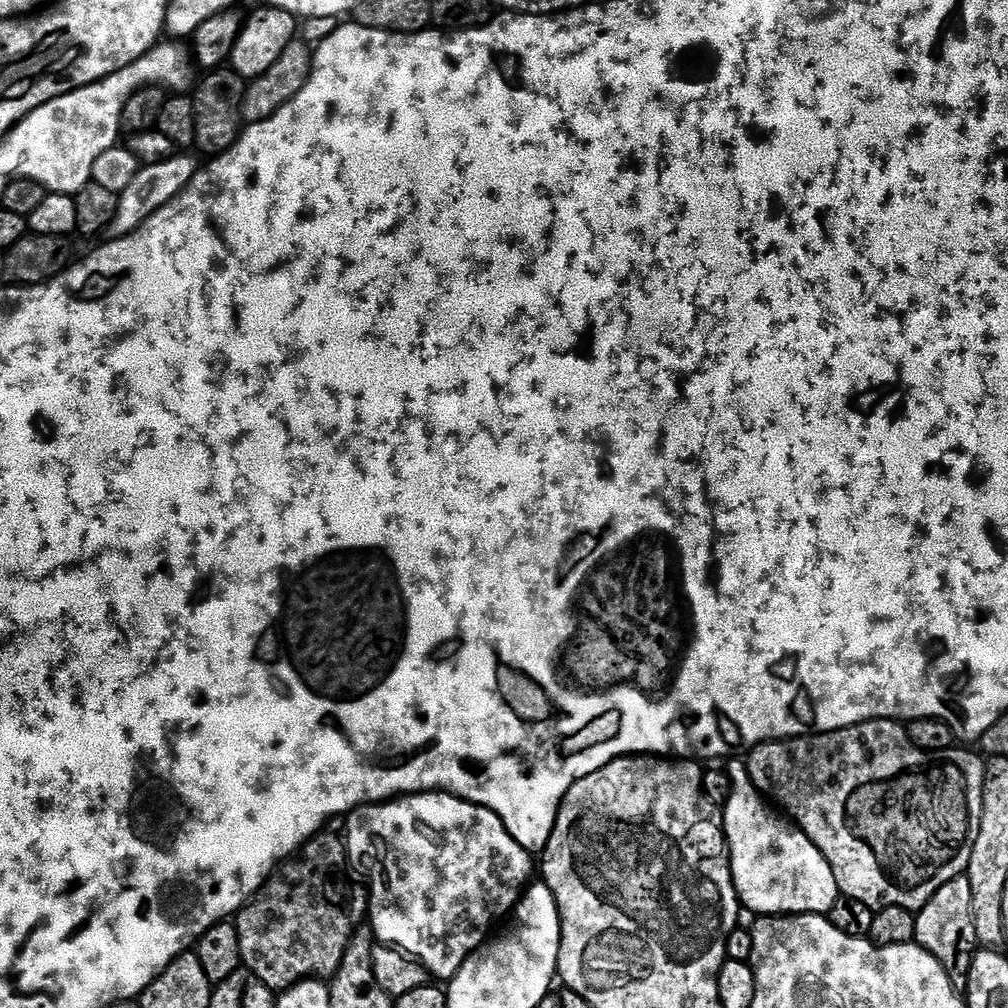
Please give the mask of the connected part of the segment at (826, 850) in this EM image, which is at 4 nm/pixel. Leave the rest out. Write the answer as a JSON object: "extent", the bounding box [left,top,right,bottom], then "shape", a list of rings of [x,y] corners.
{"extent":[746,720,986,910],"shape":[[[867,720],[833,732],[817,732],[810,736],[794,736],[790,740],[769,740],[766,744],[758,744],[747,753],[746,767],[748,777],[752,779],[760,795],[771,801],[773,805],[781,804],[785,808],[783,811],[787,819],[794,822],[795,827],[803,832],[811,840],[812,845],[828,859],[836,884],[845,897],[864,903],[873,910],[882,908],[919,910],[928,905],[932,895],[942,890],[946,882],[965,875],[968,870],[972,844],[976,840],[978,831],[978,821],[984,809],[986,764],[983,759],[980,761],[974,753],[967,752],[964,748],[967,747],[953,746],[942,752],[923,752],[920,748],[914,748],[909,744],[905,725],[901,721]]]}

